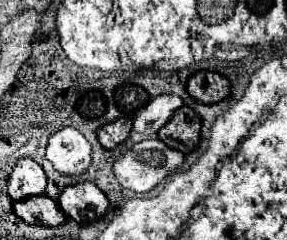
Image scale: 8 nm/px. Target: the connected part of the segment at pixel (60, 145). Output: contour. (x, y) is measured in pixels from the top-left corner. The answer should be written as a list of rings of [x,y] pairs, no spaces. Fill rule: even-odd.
[[[63,127],[49,137],[45,157],[57,171],[79,175],[91,163],[91,145],[75,127]]]

